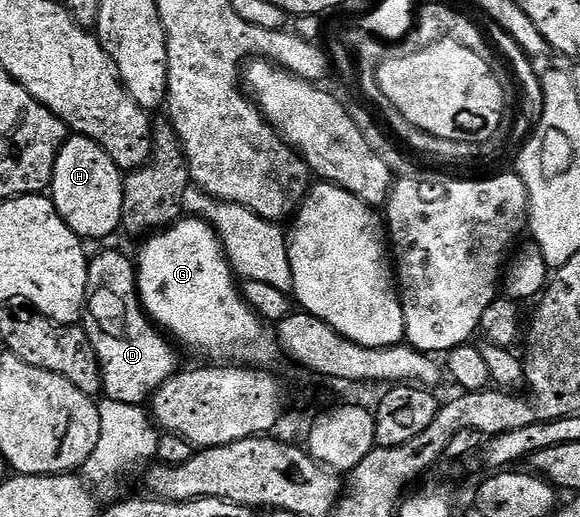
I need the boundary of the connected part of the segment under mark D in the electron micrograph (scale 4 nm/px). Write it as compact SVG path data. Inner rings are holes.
M100 253L89 260L88 296L82 314L82 328L89 345L92 346L92 356L95 357L98 366L98 380L102 386L103 396L107 400L143 406L155 390L181 368L182 364L176 358L177 346L161 332L140 304L133 262L128 262L120 253Z

